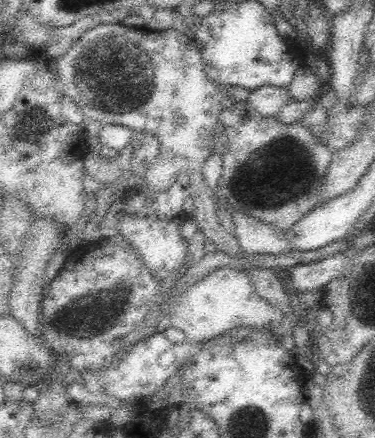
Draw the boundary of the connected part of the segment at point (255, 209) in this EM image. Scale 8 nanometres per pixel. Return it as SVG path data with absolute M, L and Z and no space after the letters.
M234 96L231 104L222 111L220 122L227 147L222 157L222 176L214 192L218 199L225 201L226 206L288 231L308 212L325 202L321 189L333 151L301 122L282 124L276 117L263 117L252 108L245 96Z

